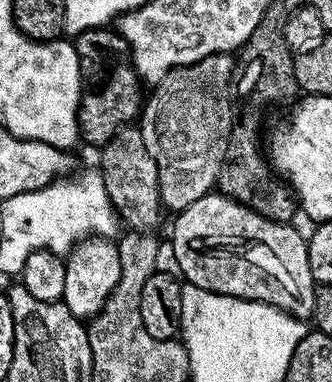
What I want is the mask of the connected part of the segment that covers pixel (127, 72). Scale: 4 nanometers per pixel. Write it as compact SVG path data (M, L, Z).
M93 26L75 35L80 65L80 107L78 124L81 139L95 148L104 147L123 126L135 123L146 101L145 91L132 63L132 50L115 29Z

